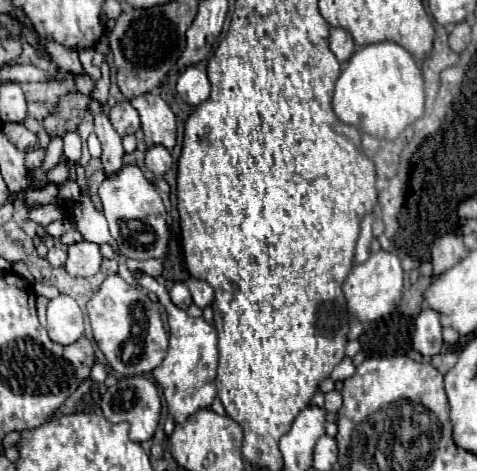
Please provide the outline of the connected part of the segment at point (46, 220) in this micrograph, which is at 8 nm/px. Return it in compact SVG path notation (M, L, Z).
M49 204L30 212L28 219L38 224L48 225L51 222L63 219L63 210L56 204Z

